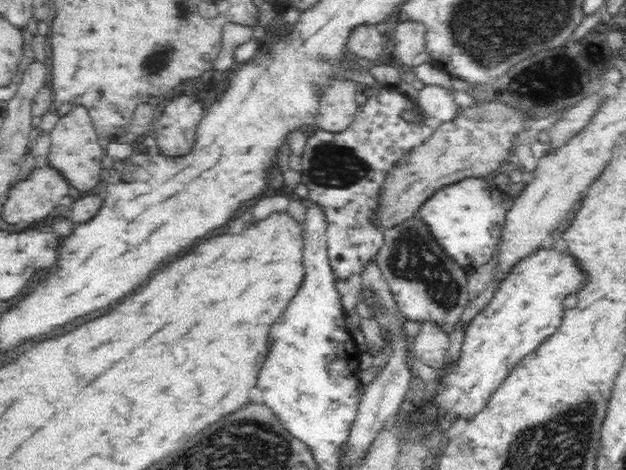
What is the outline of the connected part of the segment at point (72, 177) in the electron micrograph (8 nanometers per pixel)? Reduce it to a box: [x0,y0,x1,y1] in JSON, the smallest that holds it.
[47,106,106,192]

